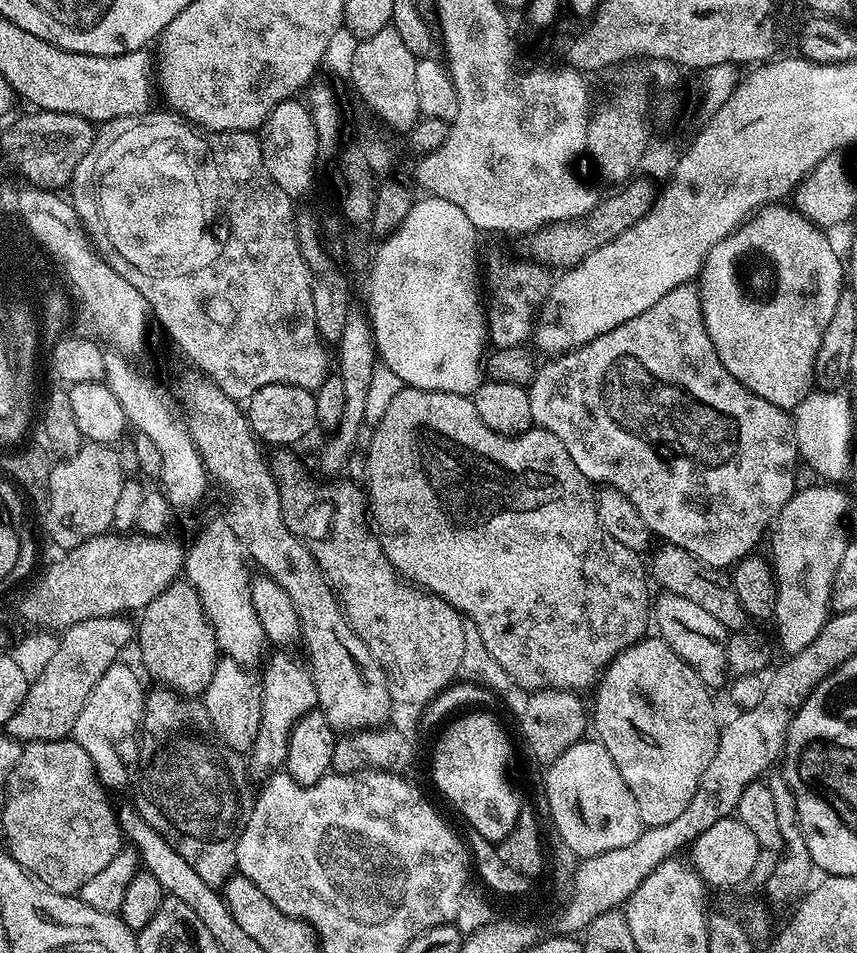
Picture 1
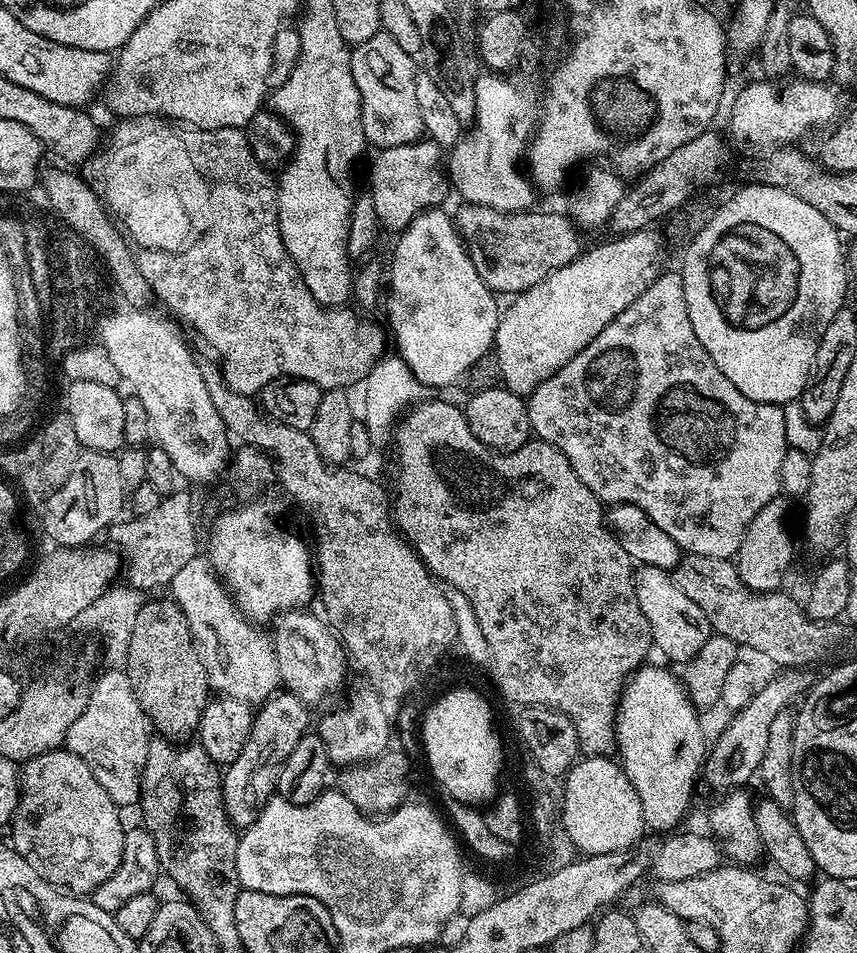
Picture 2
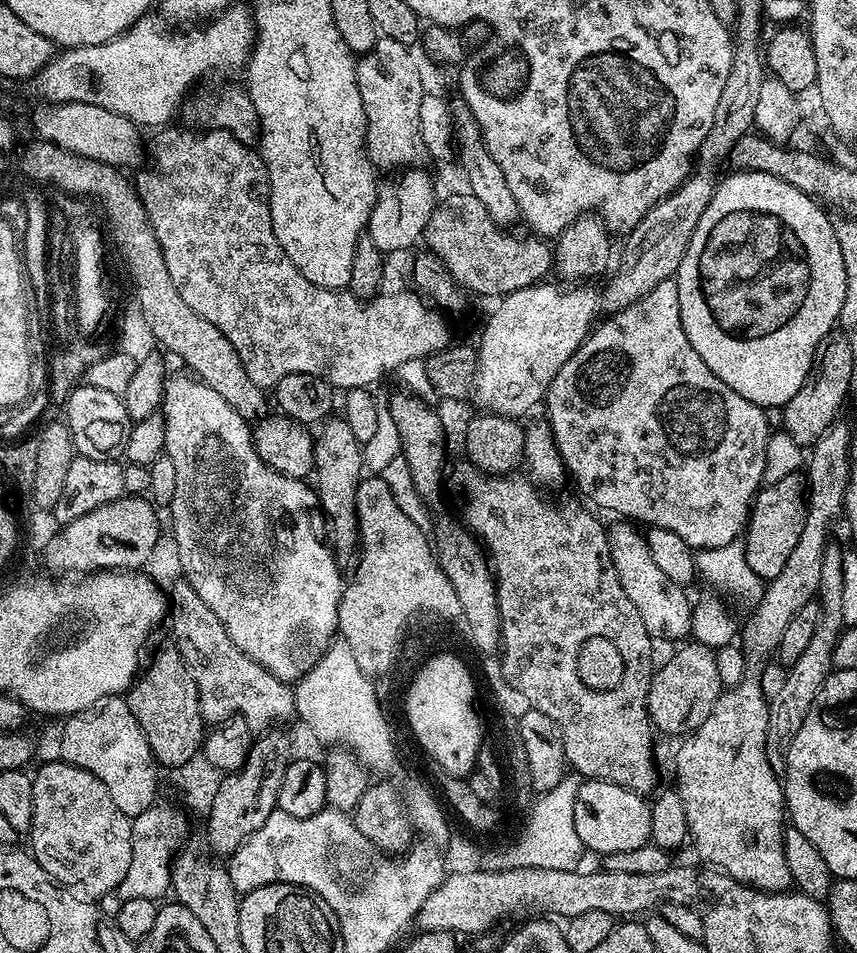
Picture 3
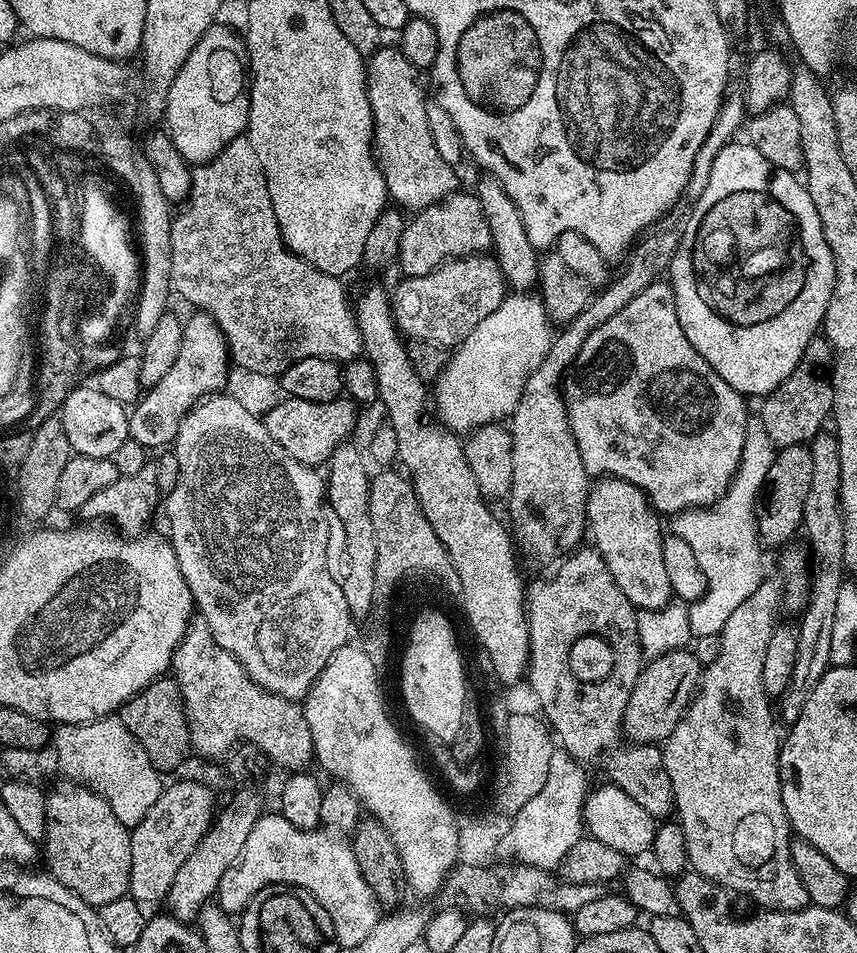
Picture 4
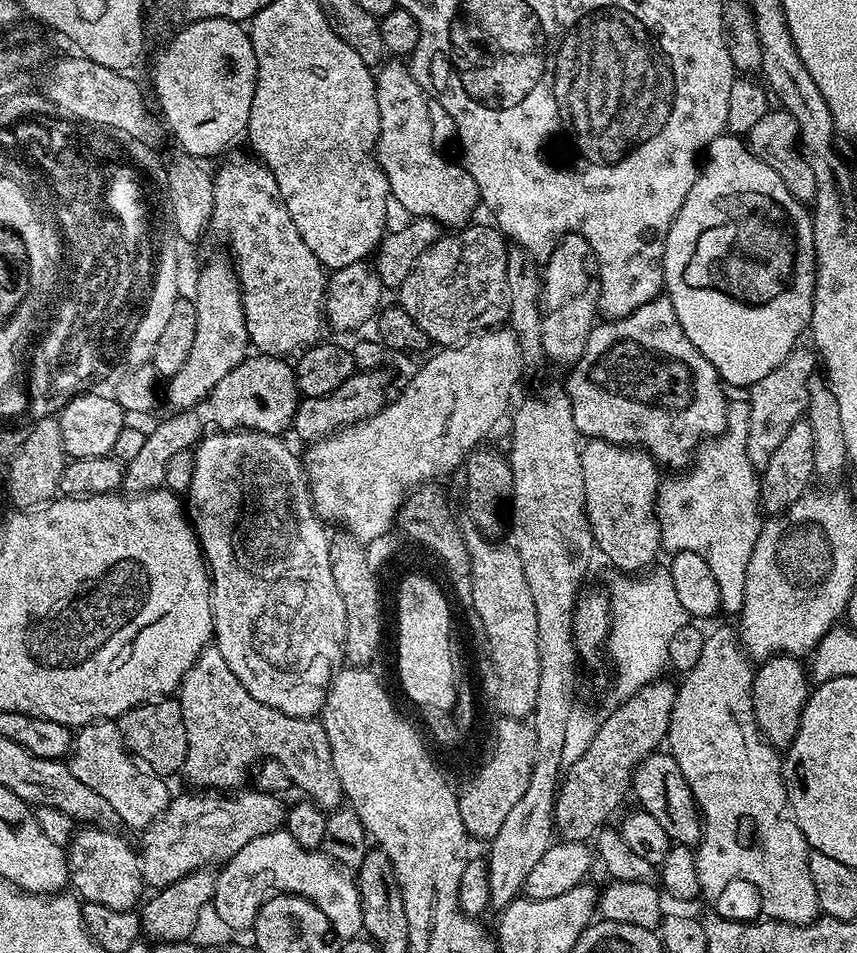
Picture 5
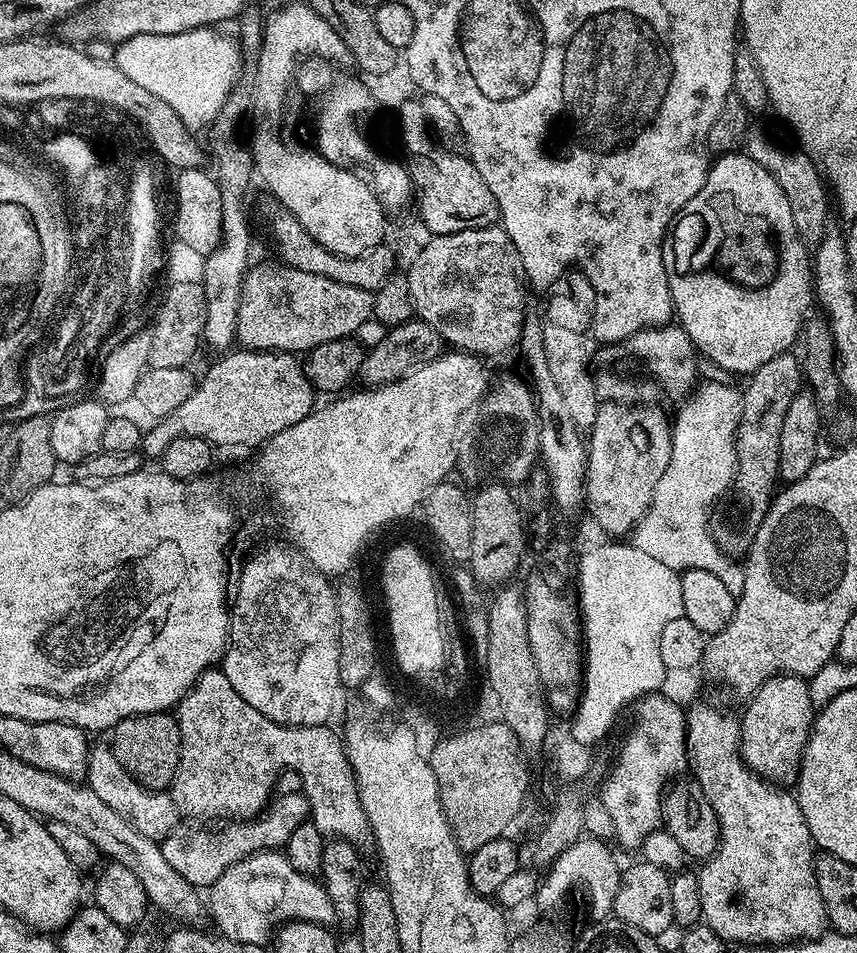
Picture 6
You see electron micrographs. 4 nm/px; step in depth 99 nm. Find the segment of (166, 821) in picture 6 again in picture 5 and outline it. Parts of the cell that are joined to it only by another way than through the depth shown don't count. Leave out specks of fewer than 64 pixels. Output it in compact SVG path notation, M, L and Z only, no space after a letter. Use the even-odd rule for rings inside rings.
M97 720L95 724L83 725L73 735L66 763L78 782L90 786L94 794L102 794L102 798L110 802L123 827L143 830L166 810L170 799L169 781L137 761L125 748L118 726L111 720Z

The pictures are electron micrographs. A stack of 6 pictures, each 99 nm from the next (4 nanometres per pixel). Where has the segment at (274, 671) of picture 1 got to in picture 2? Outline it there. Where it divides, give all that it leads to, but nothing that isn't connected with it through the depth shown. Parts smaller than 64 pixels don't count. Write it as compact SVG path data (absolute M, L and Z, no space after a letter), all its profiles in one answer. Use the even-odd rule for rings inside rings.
M287 690L277 691L255 709L246 746L242 746L242 754L238 754L234 763L227 765L222 776L220 788L224 809L233 828L249 828L262 809L273 799L280 775L286 766L286 758L294 754L294 746L298 746L300 739L309 731L308 712L309 705L303 704L297 696Z

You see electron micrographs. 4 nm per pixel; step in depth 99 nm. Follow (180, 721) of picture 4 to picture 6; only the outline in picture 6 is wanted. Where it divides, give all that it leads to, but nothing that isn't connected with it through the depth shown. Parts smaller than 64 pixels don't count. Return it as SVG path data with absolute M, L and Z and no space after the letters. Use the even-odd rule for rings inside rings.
M171 711L138 714L118 722L111 729L112 753L126 766L126 770L142 786L155 792L168 790L178 770L180 738L177 717Z

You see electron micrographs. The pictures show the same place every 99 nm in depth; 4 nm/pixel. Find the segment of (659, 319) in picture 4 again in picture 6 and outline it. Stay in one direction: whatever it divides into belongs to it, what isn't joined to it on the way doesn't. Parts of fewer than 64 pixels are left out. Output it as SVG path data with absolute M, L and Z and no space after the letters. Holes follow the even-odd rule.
M669 322L663 328L644 328L625 340L597 347L592 378L601 401L629 406L652 406L665 396L680 402L697 387L698 353L683 328Z

